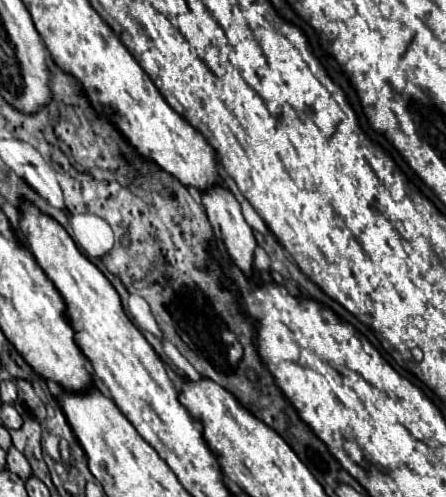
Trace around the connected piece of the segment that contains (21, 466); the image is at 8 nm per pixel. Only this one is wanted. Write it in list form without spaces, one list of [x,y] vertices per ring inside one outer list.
[[[11,447],[11,449],[7,451],[7,469],[9,469],[11,473],[19,475],[23,481],[27,481],[27,479],[33,475],[31,465],[27,463],[27,459],[25,459],[19,451],[15,451],[15,447]]]

